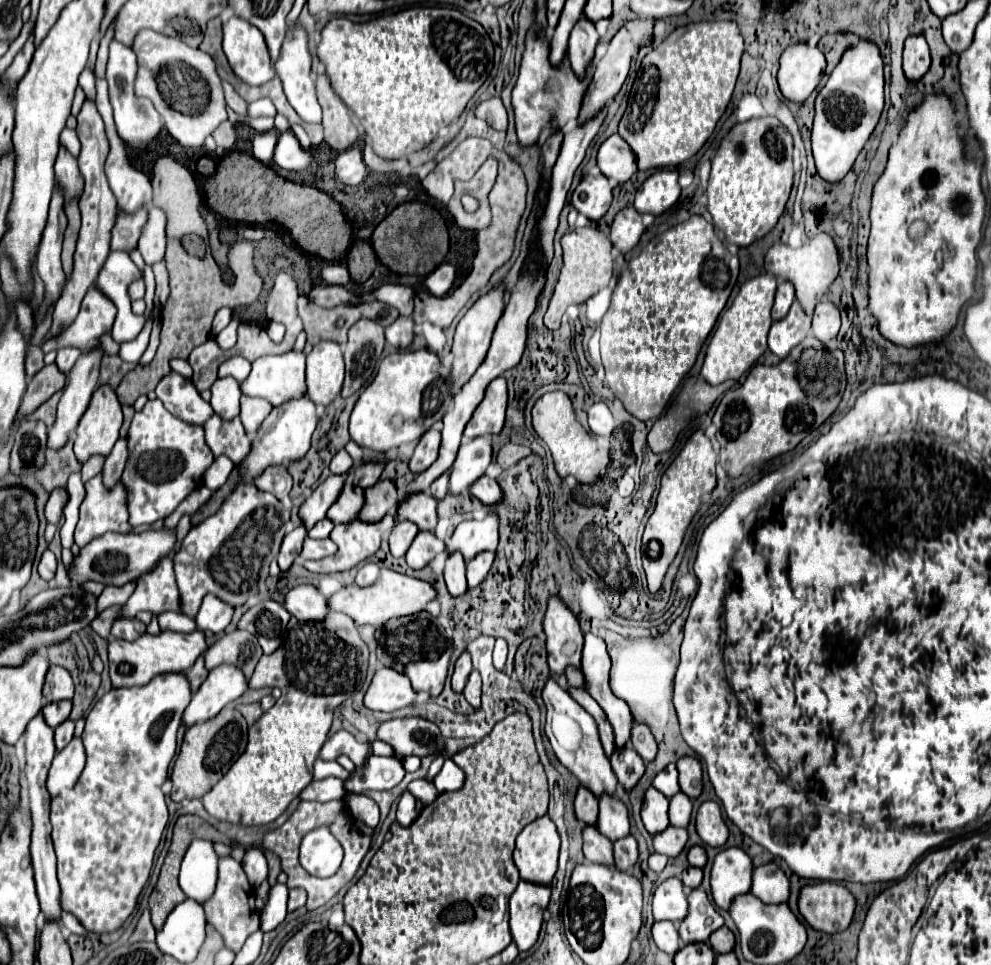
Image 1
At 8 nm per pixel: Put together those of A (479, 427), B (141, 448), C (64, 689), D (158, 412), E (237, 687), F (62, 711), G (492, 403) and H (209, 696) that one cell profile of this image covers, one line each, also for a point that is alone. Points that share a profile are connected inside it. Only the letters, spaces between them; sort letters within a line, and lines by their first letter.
A G
B D
C
E H
F

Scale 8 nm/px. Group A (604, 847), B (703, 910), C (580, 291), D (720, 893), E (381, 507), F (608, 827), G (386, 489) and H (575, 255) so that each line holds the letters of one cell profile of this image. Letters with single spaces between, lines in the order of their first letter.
A
B
C H
D
E G
F

